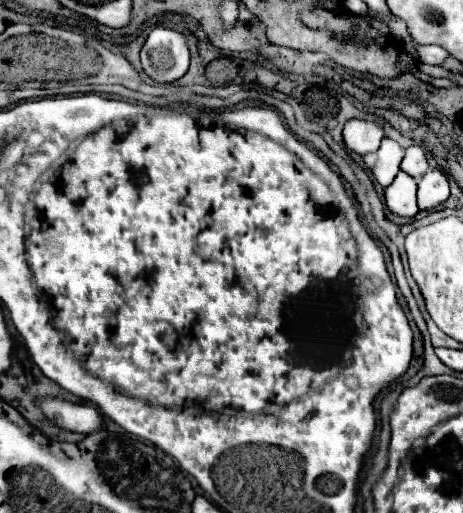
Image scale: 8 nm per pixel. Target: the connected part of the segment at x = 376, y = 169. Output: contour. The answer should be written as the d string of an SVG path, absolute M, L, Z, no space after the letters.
M384 138L378 152L364 156L364 164L368 166L374 184L380 188L388 188L400 170L402 158L404 158L404 150L394 140Z

